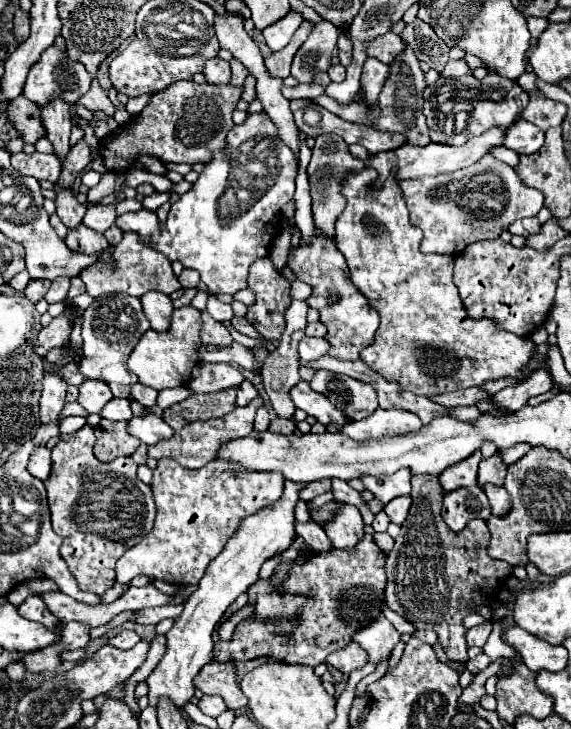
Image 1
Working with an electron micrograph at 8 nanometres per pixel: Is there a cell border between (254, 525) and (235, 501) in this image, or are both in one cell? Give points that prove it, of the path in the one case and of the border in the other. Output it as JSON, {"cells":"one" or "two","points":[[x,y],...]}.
{"cells":"two","points":[[223,549],[229,543],[229,540],[236,535],[237,530],[241,527],[241,522],[247,516],[264,511],[265,508],[272,506],[282,496]]}

